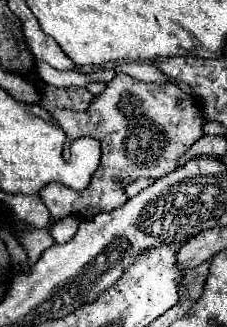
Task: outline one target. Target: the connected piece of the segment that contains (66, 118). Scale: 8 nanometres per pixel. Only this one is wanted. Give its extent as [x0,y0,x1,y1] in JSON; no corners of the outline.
[41,74,207,220]

